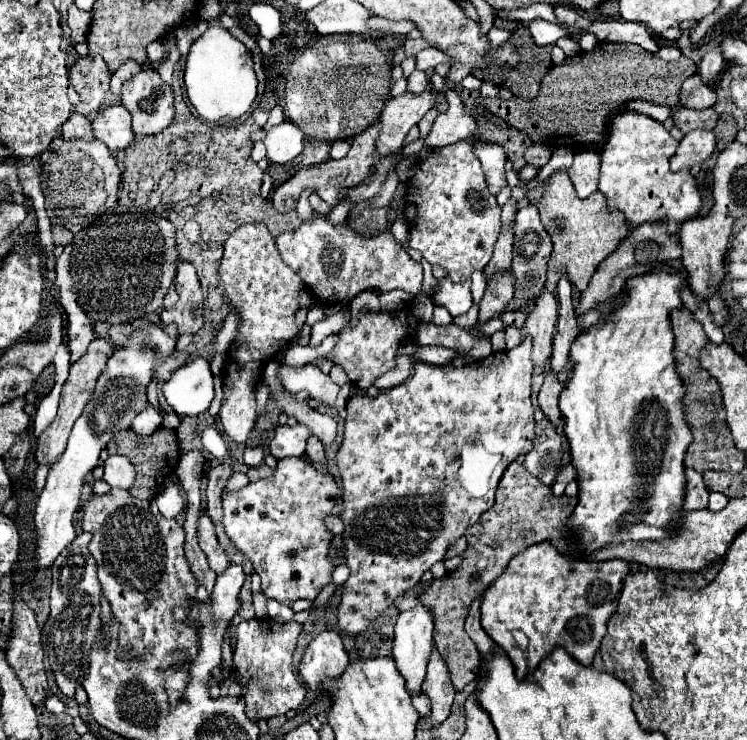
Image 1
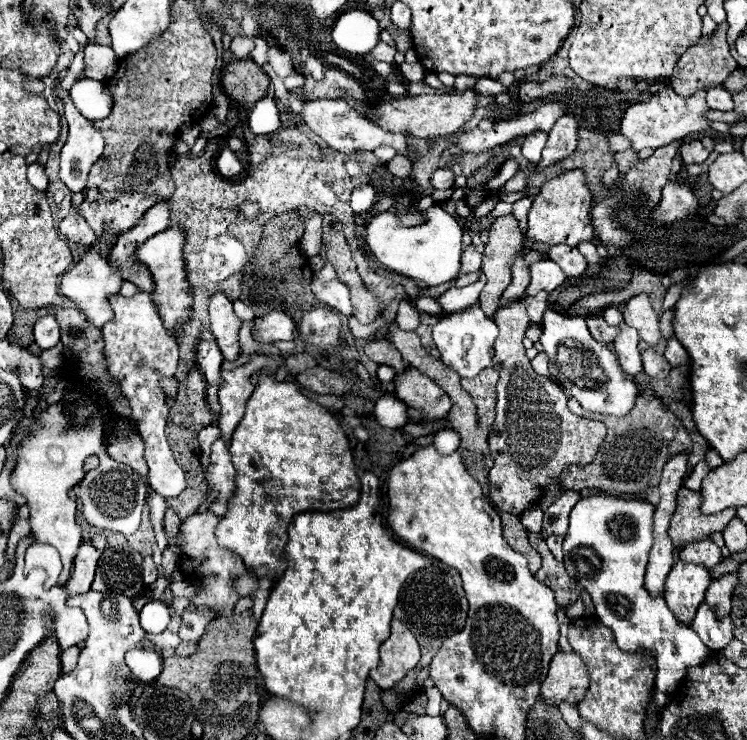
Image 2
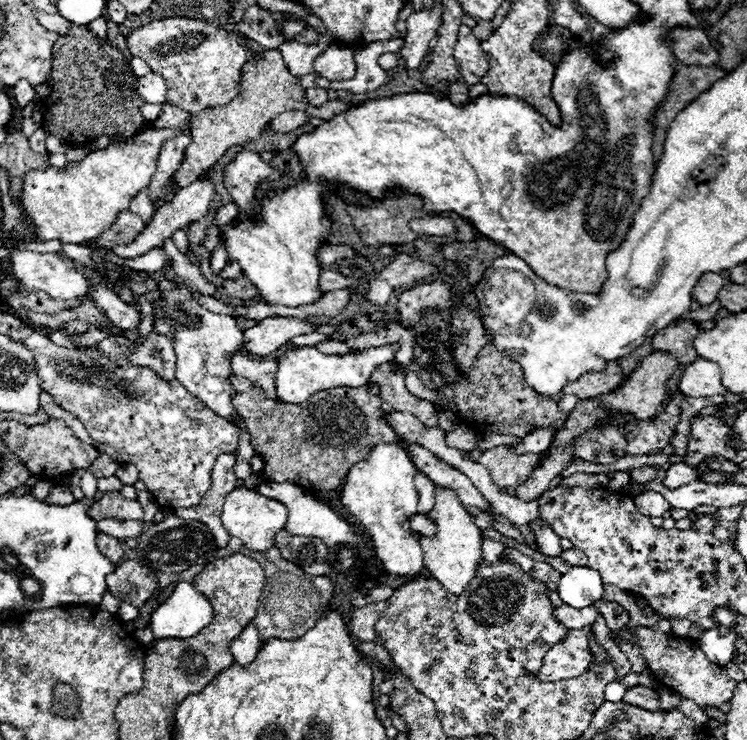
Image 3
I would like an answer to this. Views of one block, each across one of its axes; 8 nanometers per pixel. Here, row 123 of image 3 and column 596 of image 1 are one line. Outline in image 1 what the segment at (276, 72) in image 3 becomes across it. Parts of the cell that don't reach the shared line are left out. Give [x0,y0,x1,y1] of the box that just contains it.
[538,172,630,292]

